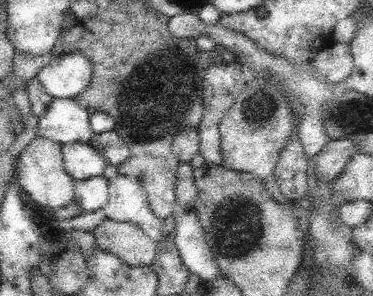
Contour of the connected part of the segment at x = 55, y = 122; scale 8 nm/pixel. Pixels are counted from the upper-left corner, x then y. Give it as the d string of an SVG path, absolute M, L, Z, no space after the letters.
M53 99L38 117L38 136L66 145L89 143L97 136L90 125L90 115L77 99Z

